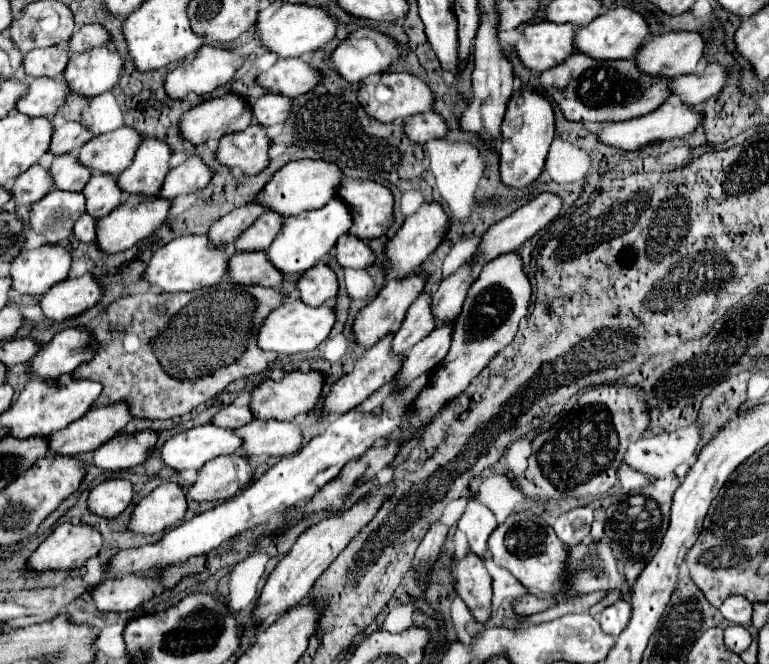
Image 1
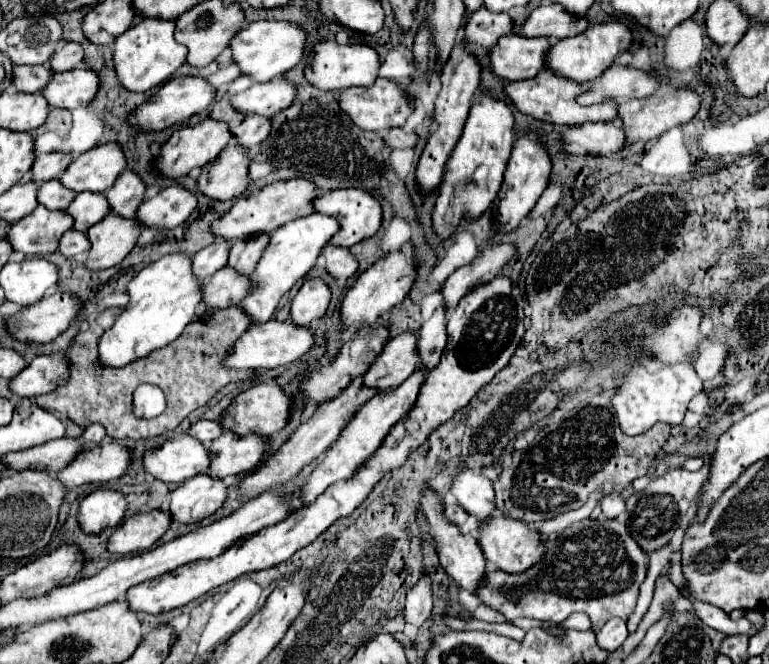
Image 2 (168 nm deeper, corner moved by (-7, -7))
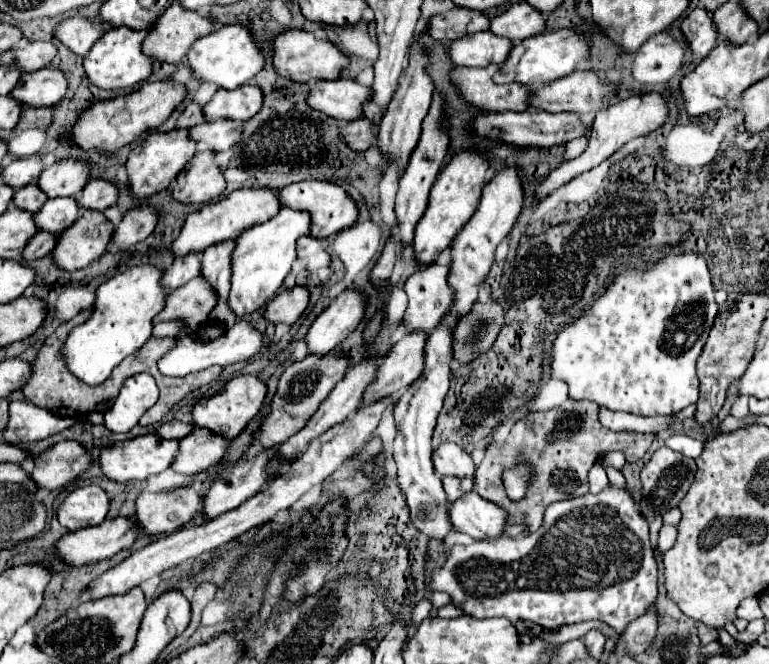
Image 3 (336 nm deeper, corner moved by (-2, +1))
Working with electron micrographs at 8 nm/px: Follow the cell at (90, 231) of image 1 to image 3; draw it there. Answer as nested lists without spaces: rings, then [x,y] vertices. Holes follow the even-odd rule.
[[[40,231],[36,233],[26,249],[24,249],[24,259],[26,261],[34,261],[34,259],[40,259],[40,257],[46,257],[46,255],[52,255],[54,251],[54,243],[58,243],[58,233],[50,233],[50,231]]]

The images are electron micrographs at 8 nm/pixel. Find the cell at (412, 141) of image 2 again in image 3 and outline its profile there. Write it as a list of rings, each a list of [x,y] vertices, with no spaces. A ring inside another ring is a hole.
[[[356,119],[342,127],[340,139],[344,139],[354,151],[366,151],[376,145],[378,131],[374,131],[374,127],[366,123],[366,119]]]

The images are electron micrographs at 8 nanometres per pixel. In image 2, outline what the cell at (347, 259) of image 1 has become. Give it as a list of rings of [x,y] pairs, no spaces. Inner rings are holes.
[[[327,245],[321,249],[321,255],[325,257],[325,271],[331,277],[351,277],[357,271],[357,259],[343,247],[335,247],[335,245]]]

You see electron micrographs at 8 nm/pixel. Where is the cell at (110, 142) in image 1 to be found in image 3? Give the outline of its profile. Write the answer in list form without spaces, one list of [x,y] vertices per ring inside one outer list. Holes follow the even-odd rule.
[[[66,157],[42,171],[38,187],[42,187],[48,197],[78,197],[88,181],[90,161]]]

